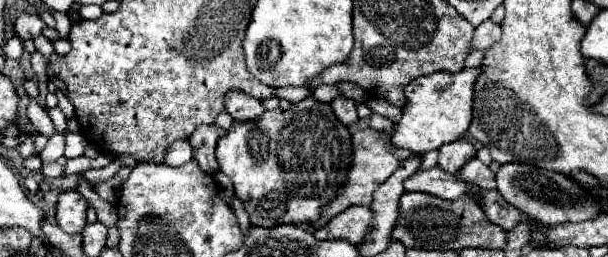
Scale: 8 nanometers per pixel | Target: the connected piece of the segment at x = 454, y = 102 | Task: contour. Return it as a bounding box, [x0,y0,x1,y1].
[391,67,483,155]

